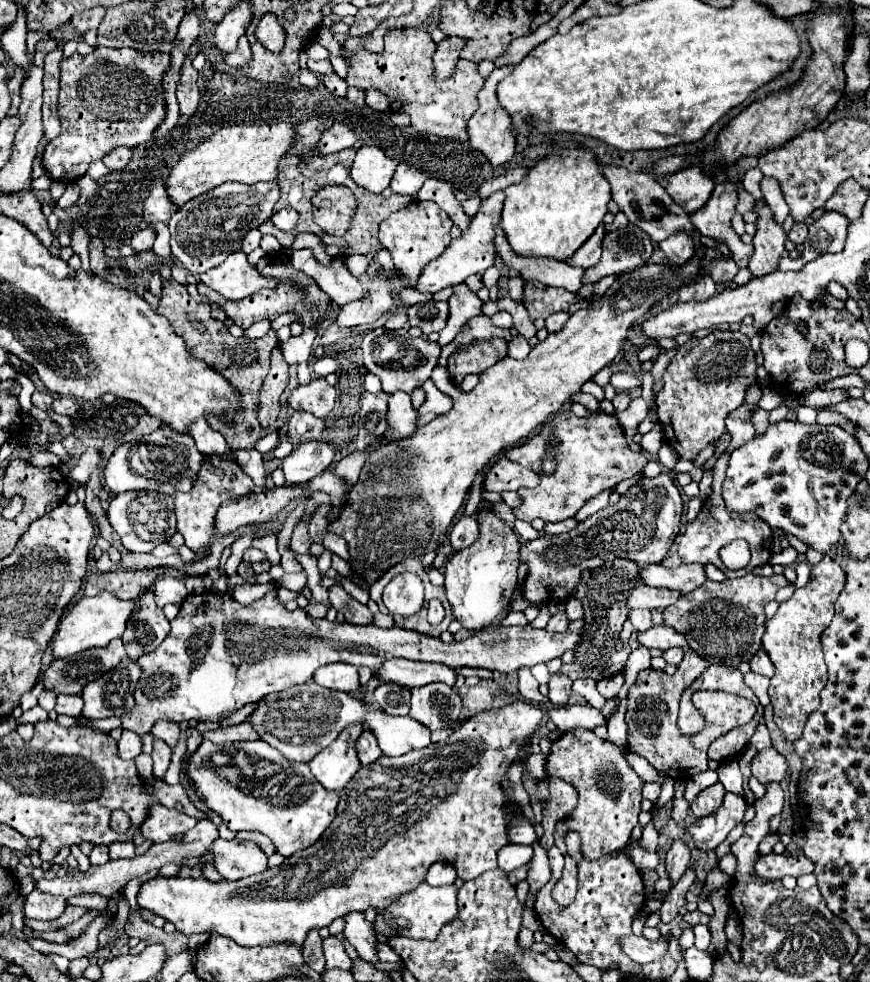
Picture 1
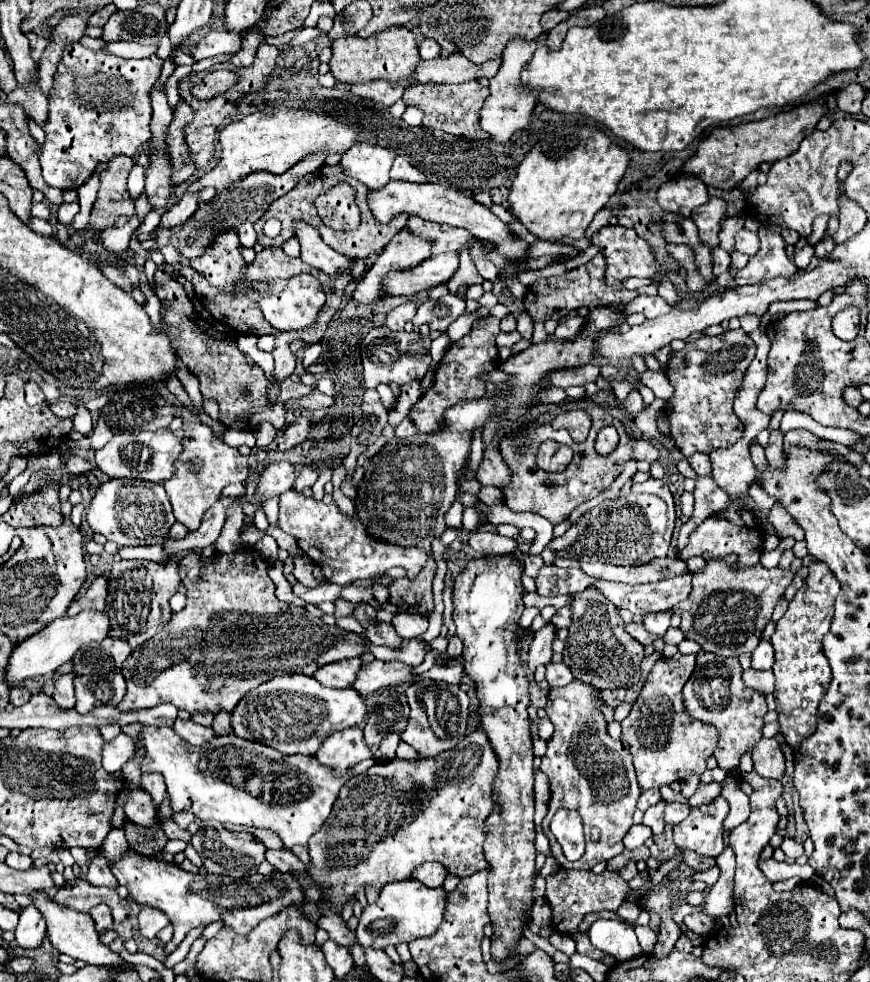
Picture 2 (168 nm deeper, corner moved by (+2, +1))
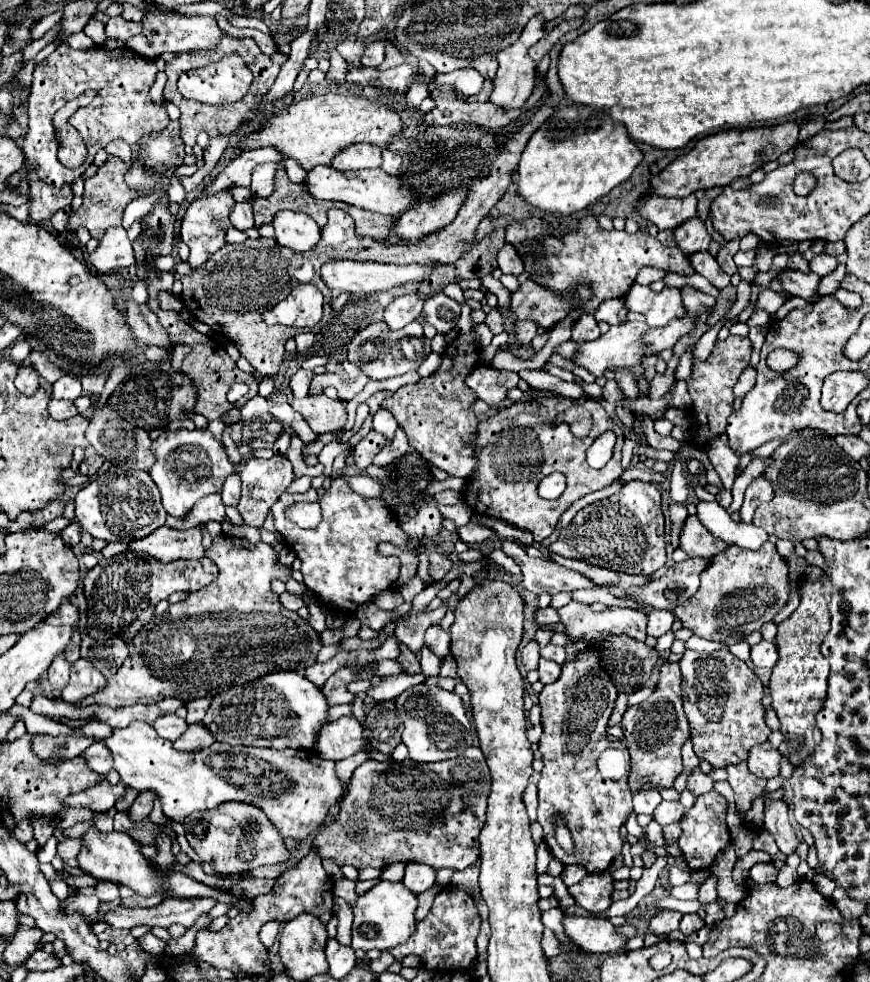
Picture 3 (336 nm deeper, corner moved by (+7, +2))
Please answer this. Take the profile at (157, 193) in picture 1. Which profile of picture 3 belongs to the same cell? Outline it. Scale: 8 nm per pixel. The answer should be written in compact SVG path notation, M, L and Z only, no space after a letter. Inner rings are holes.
M249 187L229 188L229 192L233 194L233 198L236 202L248 202L255 196L255 193L253 193Z

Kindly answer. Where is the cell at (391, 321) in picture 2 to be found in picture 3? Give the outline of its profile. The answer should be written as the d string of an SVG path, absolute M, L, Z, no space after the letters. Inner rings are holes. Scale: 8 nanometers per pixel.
M417 293L397 297L393 303L385 307L385 323L391 329L403 329L407 323L421 319L423 303L425 301Z

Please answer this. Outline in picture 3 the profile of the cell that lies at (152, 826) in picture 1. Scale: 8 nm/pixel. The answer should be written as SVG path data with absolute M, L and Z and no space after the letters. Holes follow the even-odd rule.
M101 781L101 783L95 783L93 787L87 787L81 793L69 795L63 803L65 803L65 807L87 805L93 811L109 811L109 809L113 809L115 801L123 795L123 789L125 787L121 783L111 785L109 781Z

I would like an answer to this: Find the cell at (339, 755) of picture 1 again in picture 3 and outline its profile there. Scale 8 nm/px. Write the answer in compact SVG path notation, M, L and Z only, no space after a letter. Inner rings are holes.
M353 715L339 717L321 729L317 753L323 759L339 761L363 751L363 729Z

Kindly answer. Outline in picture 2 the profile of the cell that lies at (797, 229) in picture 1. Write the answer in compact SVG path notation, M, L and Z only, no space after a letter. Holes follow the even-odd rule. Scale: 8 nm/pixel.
M800 238L796 242L796 246L794 246L794 262L796 262L796 266L804 268L810 262L812 256L814 256L814 246L806 238Z

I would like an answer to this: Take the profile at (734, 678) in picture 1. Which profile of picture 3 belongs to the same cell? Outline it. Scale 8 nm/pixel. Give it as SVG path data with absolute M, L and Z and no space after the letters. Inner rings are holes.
M729 649L717 653L685 651L679 665L683 673L683 707L699 759L709 761L713 767L727 767L745 761L753 745L769 739L771 729L765 723L765 709L761 705L763 683L745 661L731 655Z

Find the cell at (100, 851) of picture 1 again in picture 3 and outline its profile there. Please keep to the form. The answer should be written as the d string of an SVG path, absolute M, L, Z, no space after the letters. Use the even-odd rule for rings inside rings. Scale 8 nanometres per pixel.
M103 881L95 887L95 891L97 891L97 897L101 899L101 903L109 903L109 901L115 901L119 897L119 885L115 885L115 883Z

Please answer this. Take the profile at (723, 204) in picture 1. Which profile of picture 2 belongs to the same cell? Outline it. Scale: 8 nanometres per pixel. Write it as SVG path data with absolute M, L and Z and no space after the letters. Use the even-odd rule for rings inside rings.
M710 196L710 200L702 208L696 208L690 216L698 226L702 240L706 240L710 248L718 246L718 232L722 228L722 222L728 218L726 208L728 208L726 200Z

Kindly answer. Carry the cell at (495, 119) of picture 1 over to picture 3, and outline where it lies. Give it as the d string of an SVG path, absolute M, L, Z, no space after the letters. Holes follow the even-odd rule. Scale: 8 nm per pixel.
M535 15L523 29L521 37L517 39L517 43L513 43L511 47L503 49L497 53L497 61L499 61L499 71L495 75L495 89L491 93L491 101L497 105L497 107L503 107L503 109L515 109L515 107L523 107L525 101L529 99L529 95L533 93L533 87L535 87L535 61L529 57L529 47L535 45L543 35L545 35L545 19L541 15Z

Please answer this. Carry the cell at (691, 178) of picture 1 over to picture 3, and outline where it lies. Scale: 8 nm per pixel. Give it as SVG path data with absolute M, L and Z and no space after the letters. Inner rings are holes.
M649 195L645 201L641 199L635 209L643 219L655 223L659 229L675 229L677 225L697 215L697 199L695 195L683 199Z

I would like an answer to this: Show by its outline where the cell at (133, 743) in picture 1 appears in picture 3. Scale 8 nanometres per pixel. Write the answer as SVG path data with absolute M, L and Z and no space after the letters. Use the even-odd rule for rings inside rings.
M93 743L91 747L87 747L83 757L89 763L89 769L103 777L113 769L113 757L109 757L109 749L101 747L101 743Z

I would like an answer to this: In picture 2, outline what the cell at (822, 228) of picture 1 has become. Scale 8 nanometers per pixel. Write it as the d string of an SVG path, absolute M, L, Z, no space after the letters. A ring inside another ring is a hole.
M824 234L822 236L822 240L814 246L814 250L816 250L816 256L826 256L826 254L830 254L832 250L834 250L834 240L832 240L832 234Z

